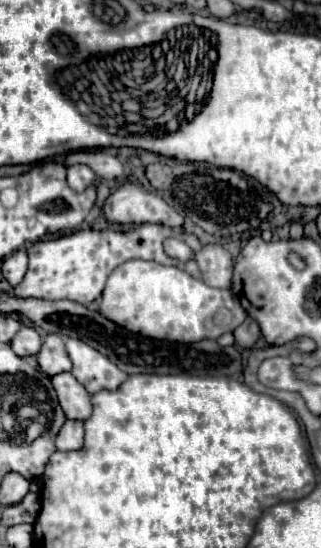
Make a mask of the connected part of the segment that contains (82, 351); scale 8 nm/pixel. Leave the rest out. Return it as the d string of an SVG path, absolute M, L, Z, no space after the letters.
M67 338L65 346L73 362L71 374L85 386L85 390L89 390L89 394L101 390L117 390L127 380L129 374L119 370L109 358L93 350L89 344L77 338Z

